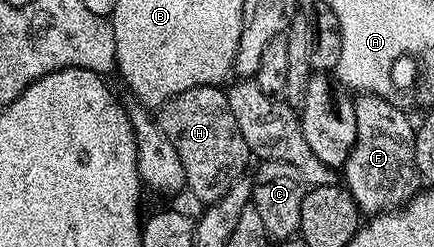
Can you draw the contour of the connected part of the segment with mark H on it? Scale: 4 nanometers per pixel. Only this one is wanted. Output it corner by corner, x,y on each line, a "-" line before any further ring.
208,84
183,90
183,94
161,105
155,119
163,134
171,140
172,146
175,146
175,151
183,162
188,191
193,191
194,198
202,200
202,205
208,206
223,198
223,194
231,190
233,183
246,175
245,167
248,166
249,160
251,161
251,153
243,138
243,130
239,130
239,122
235,122
235,114
231,114
229,97
224,87

